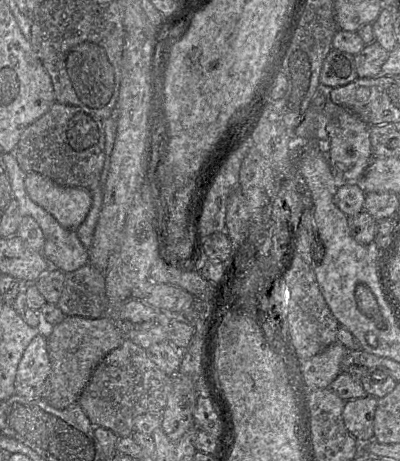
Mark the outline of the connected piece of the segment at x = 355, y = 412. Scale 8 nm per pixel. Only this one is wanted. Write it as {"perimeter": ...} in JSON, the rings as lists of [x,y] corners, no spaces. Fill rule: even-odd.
{"perimeter":[[[371,395],[345,401],[342,412],[345,427],[360,444],[374,439],[376,407],[377,398]]]}

